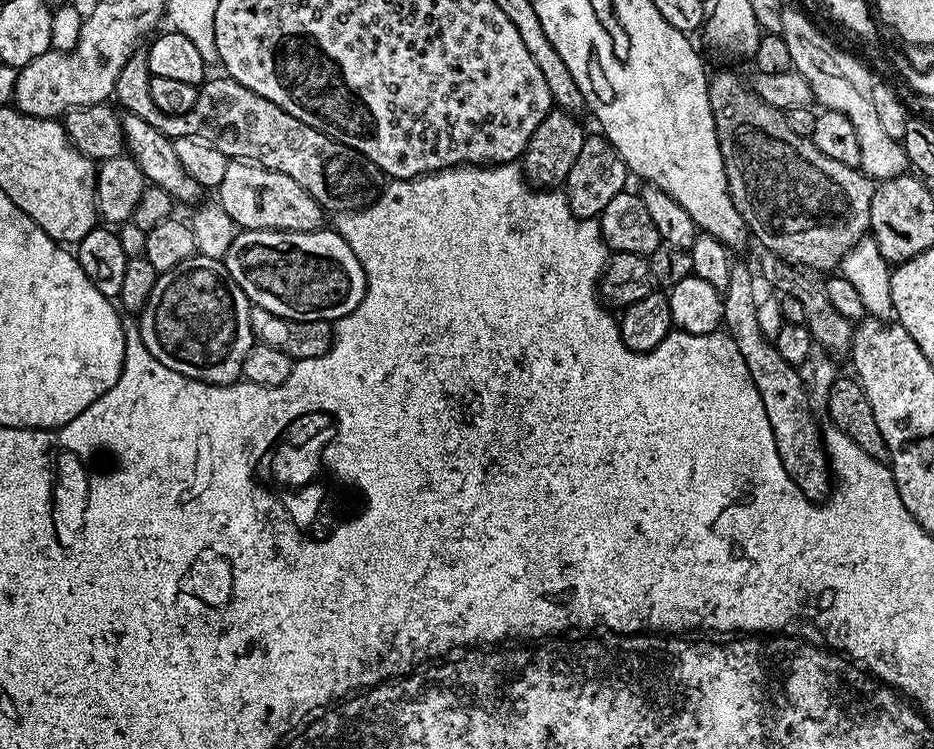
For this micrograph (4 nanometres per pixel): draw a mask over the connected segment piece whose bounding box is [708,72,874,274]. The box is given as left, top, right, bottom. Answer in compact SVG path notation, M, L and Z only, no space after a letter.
M720 72L709 79L708 110L714 114L716 146L724 159L732 201L738 214L742 214L749 233L760 243L759 247L787 263L821 274L839 269L842 258L869 235L873 181L859 167L851 168L822 154L811 138L794 134L787 115L762 102L762 98L758 98L749 85L743 84L732 72Z

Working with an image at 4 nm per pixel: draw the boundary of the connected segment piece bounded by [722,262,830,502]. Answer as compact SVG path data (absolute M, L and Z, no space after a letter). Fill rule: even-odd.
M740 262L733 263L730 278L722 289L722 295L724 301L723 327L726 329L726 335L734 342L734 346L738 346L740 355L750 370L750 378L762 398L762 406L766 406L766 418L770 418L770 426L774 430L774 446L778 446L780 465L784 467L788 479L794 482L794 486L798 490L802 490L806 499L823 501L830 492L830 456L824 446L821 425L816 425L816 420L812 417L811 410L808 409L808 396L804 393L805 377L803 380L800 377L801 369L786 358L782 358L782 354L778 354L775 345L762 334L762 329L758 326L757 321L759 306L756 284L752 281L752 272L746 265L740 264Z

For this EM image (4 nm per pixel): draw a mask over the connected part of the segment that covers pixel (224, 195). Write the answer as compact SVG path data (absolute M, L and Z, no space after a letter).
M232 160L218 189L218 203L240 230L319 232L325 227L325 209L294 178L247 160Z

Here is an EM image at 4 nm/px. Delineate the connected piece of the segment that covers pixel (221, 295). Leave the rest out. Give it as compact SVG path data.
M197 254L189 260L183 260L169 272L157 275L154 290L150 290L146 306L138 313L140 337L144 348L154 354L162 366L178 370L178 374L184 374L186 378L207 384L235 384L241 379L244 359L254 343L250 326L251 309L248 295L232 281L223 263Z

